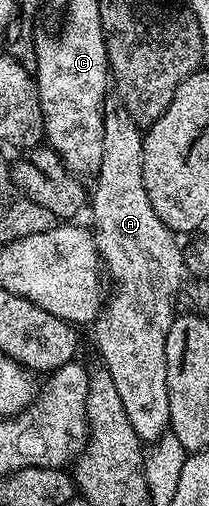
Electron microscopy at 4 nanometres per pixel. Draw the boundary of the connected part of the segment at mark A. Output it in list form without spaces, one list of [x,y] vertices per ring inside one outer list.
[[[112,99],[105,104],[104,107],[104,123],[105,123],[105,139],[102,146],[102,163],[99,172],[94,176],[96,182],[96,190],[90,193],[90,209],[92,205],[92,221],[94,226],[94,236],[96,239],[96,249],[100,252],[103,272],[106,274],[107,280],[110,282],[110,296],[105,300],[104,308],[100,310],[100,316],[94,322],[94,330],[96,329],[96,349],[100,352],[103,368],[107,369],[110,379],[114,379],[114,387],[118,387],[118,396],[122,399],[122,407],[126,407],[126,419],[130,419],[130,423],[134,427],[134,431],[140,437],[141,442],[155,443],[169,432],[170,426],[170,395],[166,387],[166,335],[168,329],[173,323],[174,312],[172,313],[172,296],[180,289],[180,284],[186,278],[186,270],[184,267],[184,249],[179,245],[177,234],[166,227],[166,223],[162,223],[162,219],[158,219],[158,215],[152,206],[152,200],[146,195],[146,183],[142,183],[142,159],[144,158],[144,133],[141,126],[134,123],[131,115],[124,110],[119,100]]]

